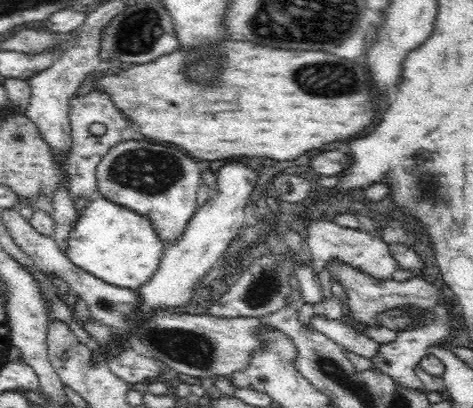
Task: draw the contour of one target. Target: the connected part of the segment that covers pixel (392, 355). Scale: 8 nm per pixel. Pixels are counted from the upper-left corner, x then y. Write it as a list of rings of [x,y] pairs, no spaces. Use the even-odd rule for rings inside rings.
[[[446,301],[441,305],[436,305],[431,310],[431,313],[435,314],[435,323],[420,327],[419,329],[412,329],[411,331],[398,331],[397,338],[394,342],[381,344],[378,354],[371,359],[375,369],[392,377],[394,381],[402,384],[404,387],[423,390],[423,383],[416,376],[416,368],[419,366],[420,360],[424,360],[424,357],[429,353],[427,350],[431,346],[453,337],[450,326],[448,326],[448,323],[452,321],[450,308],[450,304]]]

